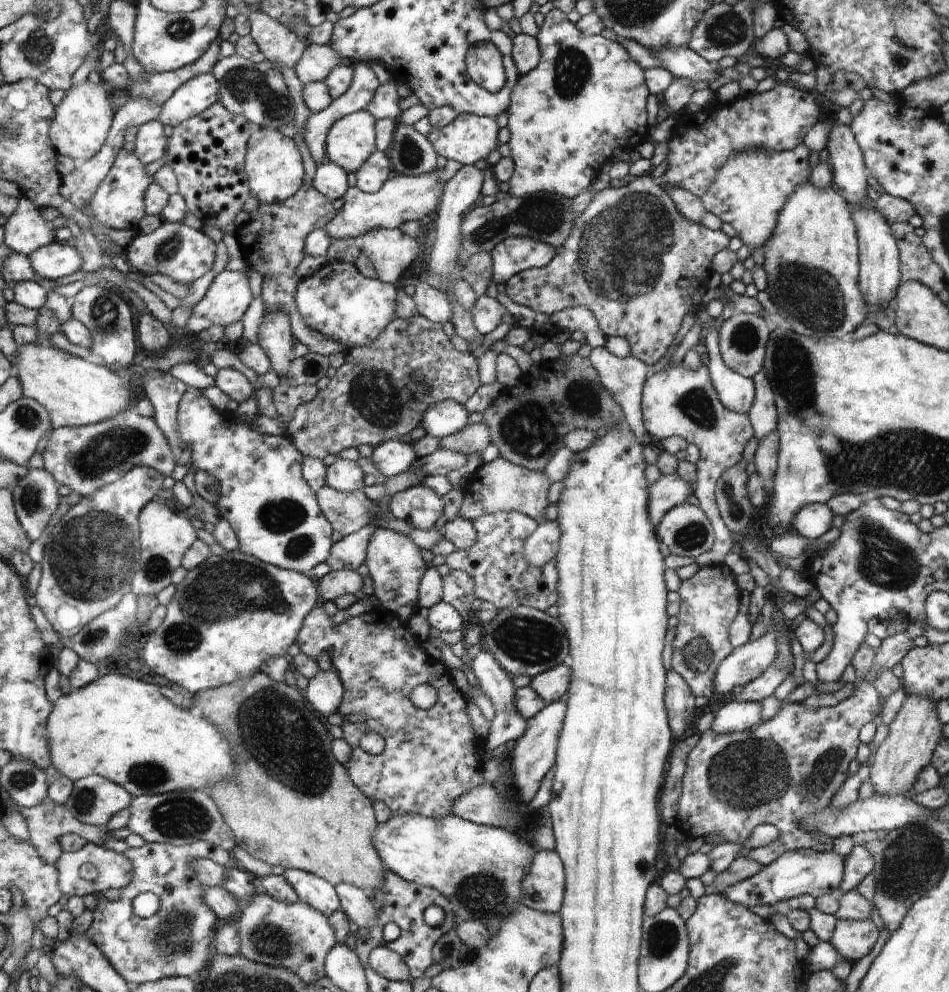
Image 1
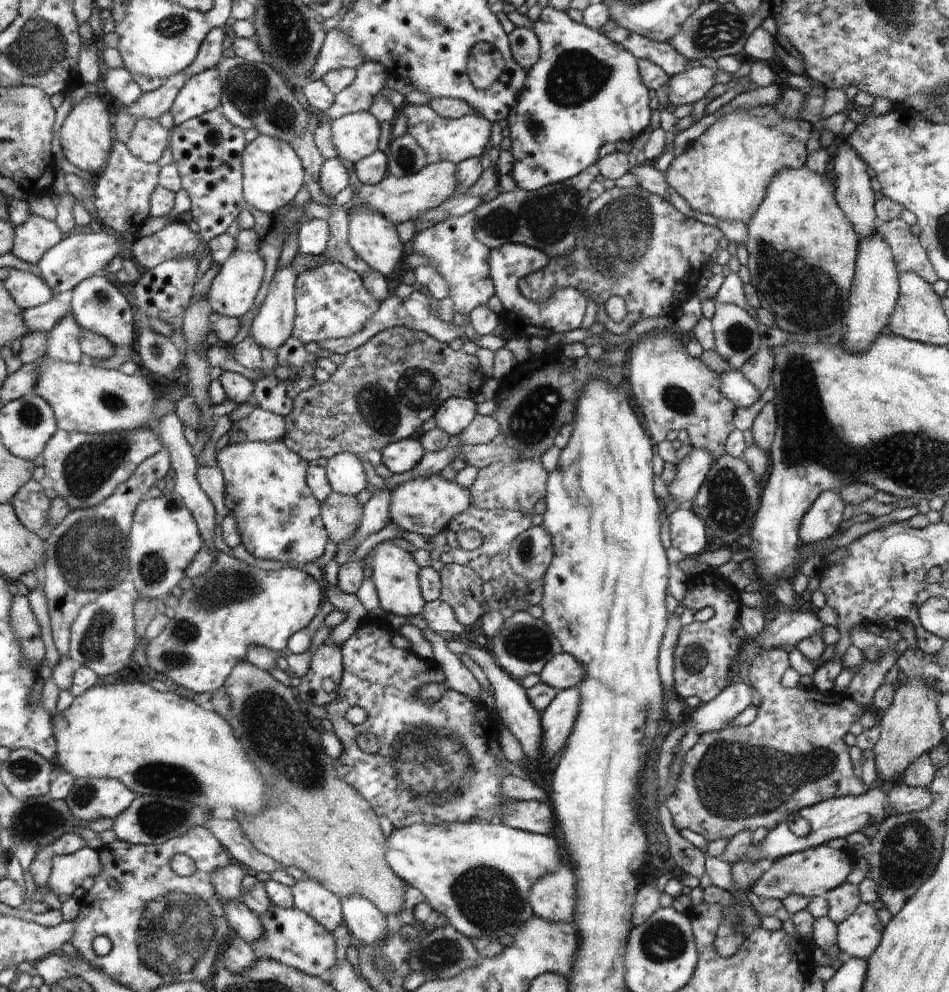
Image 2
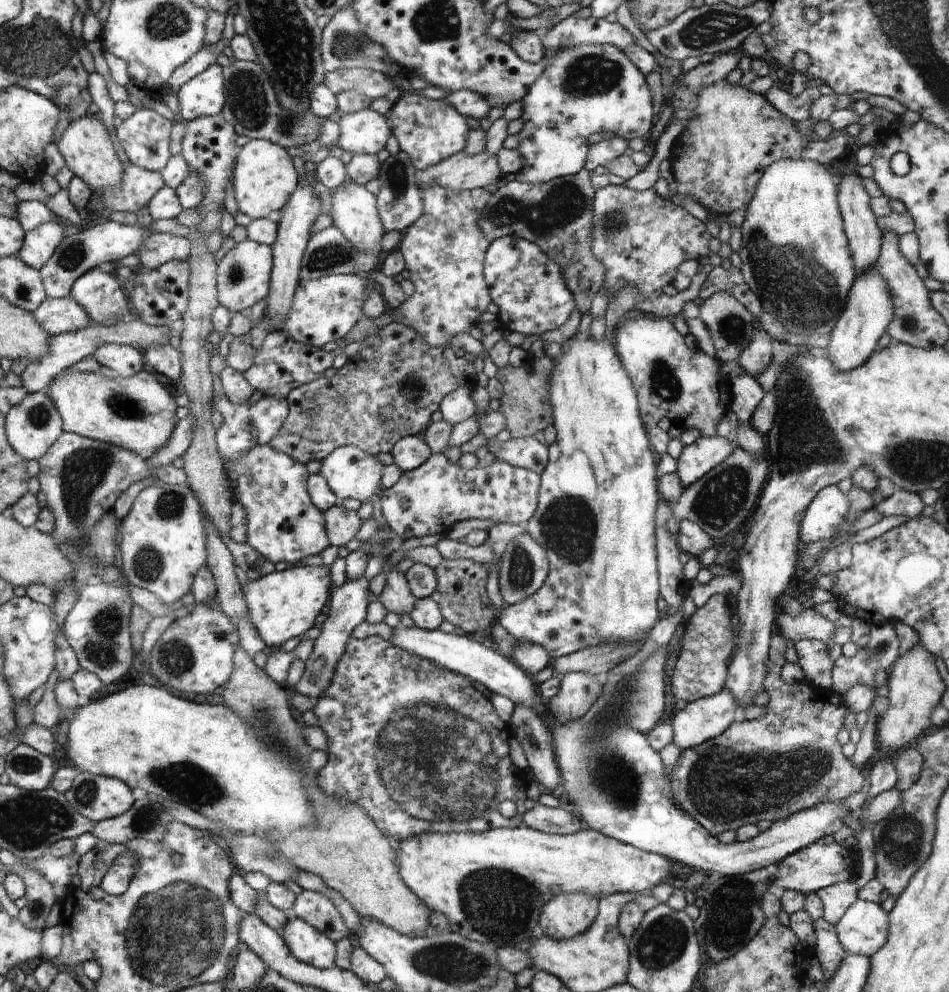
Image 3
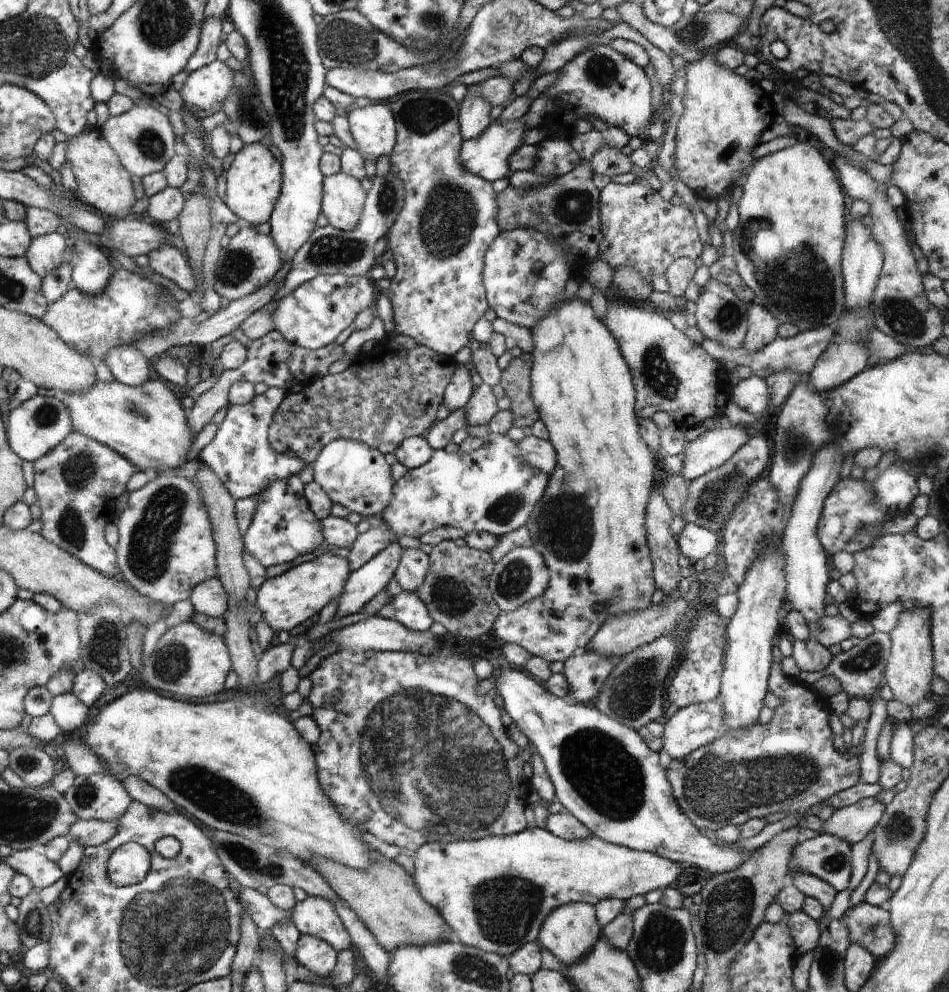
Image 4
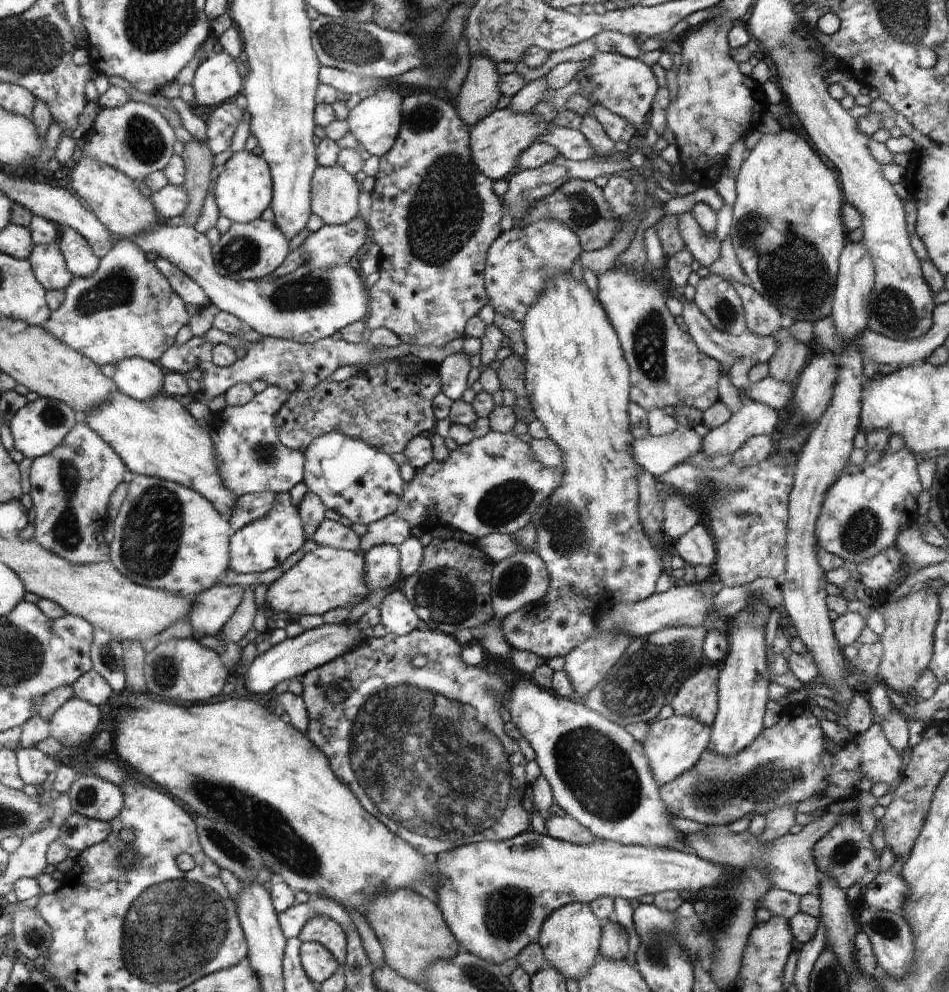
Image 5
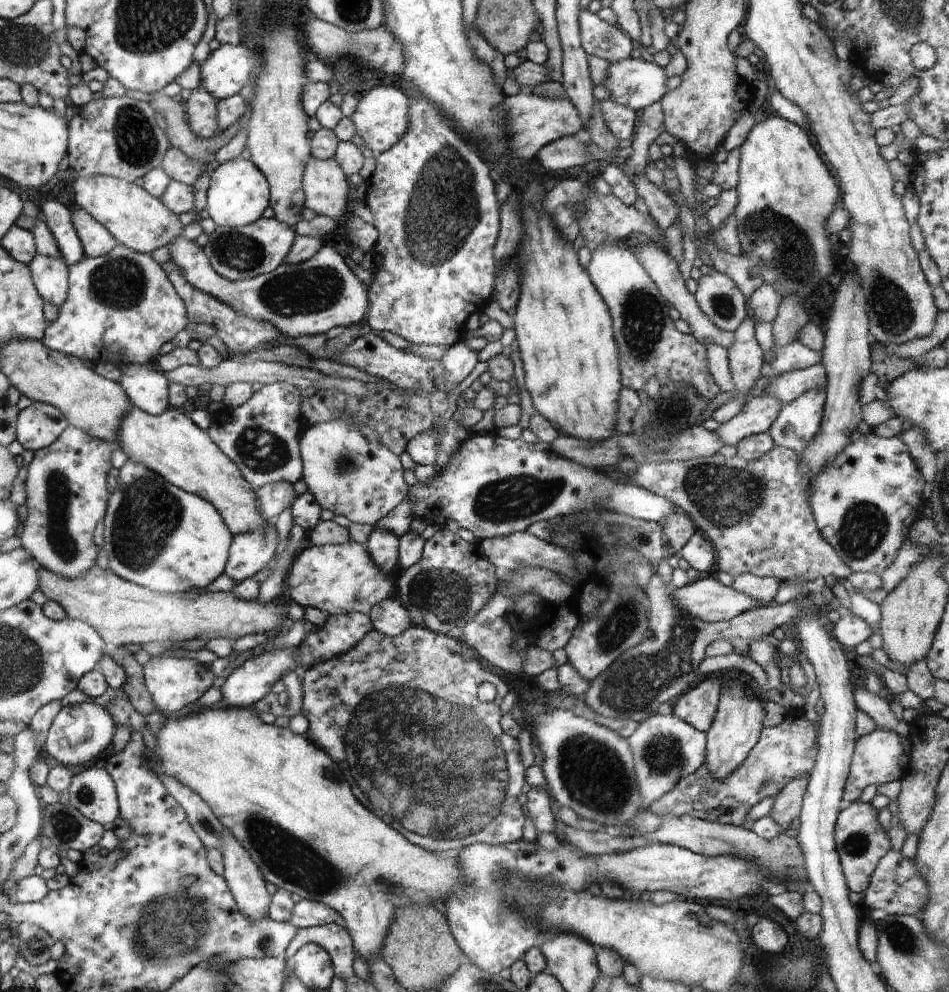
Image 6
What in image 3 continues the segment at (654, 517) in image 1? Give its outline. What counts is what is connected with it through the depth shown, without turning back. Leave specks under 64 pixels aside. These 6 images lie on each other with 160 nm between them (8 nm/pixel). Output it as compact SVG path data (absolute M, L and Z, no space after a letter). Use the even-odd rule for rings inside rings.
M701 436L693 444L686 446L683 450L682 458L677 462L677 474L684 489L694 484L696 480L700 480L706 472L715 468L720 462L724 462L733 450L734 444L730 443L727 438L720 436L710 436L710 438Z

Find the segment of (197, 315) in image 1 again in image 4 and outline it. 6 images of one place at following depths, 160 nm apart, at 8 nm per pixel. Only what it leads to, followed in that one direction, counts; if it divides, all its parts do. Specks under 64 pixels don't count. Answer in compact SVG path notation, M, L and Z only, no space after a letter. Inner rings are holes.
M240 226L235 237L232 237L226 248L221 247L220 257L216 264L214 290L230 302L244 298L267 285L282 266L282 252L271 235L260 234L254 226Z

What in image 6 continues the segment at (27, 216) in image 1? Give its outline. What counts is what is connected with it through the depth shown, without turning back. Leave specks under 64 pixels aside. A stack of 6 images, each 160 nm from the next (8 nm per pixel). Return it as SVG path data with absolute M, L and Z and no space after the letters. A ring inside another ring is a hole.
M36 254L29 264L31 277L46 303L58 307L70 294L70 267L62 258Z

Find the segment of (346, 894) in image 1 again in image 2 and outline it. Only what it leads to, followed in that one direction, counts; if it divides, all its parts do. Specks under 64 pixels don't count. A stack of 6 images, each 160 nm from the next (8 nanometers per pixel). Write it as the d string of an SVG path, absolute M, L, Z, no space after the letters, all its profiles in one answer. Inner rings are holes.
M360 895L342 899L343 920L362 944L375 945L386 938L388 919L372 902Z

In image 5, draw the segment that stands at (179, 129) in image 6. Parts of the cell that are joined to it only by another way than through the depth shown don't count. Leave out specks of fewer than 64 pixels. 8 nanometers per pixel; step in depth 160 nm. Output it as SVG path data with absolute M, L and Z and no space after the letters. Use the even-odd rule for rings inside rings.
M193 140L186 143L185 153L182 155L185 164L185 181L183 187L187 194L187 205L181 214L184 225L193 227L202 214L204 198L212 188L210 172L212 172L213 152L206 144L199 144Z

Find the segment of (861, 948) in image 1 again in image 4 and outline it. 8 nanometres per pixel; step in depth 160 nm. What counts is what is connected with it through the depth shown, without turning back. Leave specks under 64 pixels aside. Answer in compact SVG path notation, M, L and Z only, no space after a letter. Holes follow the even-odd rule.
M865 900L845 912L849 942L858 943L877 959L883 959L895 947L896 935L889 912Z

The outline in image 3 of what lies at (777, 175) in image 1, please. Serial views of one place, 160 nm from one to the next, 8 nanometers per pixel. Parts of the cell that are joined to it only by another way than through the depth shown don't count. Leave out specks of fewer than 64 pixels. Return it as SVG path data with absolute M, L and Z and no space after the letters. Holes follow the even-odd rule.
M725 79L702 88L697 95L698 106L691 111L692 118L687 120L682 134L678 136L682 142L683 155L671 160L677 193L692 196L713 217L728 217L735 210L746 211L764 170L780 158L801 158L802 150L808 146L810 139L802 138L794 122L778 112L765 96L747 87L730 84Z

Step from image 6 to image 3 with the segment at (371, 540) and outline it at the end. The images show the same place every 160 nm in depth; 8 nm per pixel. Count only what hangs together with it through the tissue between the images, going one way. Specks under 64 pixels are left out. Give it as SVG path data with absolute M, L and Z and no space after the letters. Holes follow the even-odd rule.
M364 576L359 580L346 580L342 586L338 586L332 592L331 604L326 611L326 621L313 636L315 640L314 651L305 661L306 670L304 670L300 682L294 686L294 693L307 696L314 702L326 693L334 679L335 669L338 667L339 661L343 659L347 644L351 641L353 630L366 621L370 592L370 580Z

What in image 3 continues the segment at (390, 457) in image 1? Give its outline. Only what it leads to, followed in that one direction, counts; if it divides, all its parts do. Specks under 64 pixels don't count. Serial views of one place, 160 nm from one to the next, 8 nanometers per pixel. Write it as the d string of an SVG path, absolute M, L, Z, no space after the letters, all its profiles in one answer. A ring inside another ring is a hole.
M404 436L391 452L394 463L402 473L418 468L431 456L430 448L420 436Z

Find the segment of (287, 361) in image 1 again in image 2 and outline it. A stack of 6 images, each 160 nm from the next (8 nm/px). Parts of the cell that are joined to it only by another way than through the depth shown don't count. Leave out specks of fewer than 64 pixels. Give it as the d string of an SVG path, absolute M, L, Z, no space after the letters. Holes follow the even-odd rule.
M292 267L277 269L270 283L267 296L262 305L257 310L253 319L251 337L260 347L268 348L272 354L277 354L278 349L283 346L294 335L295 315L298 313L296 308L296 282L298 275Z

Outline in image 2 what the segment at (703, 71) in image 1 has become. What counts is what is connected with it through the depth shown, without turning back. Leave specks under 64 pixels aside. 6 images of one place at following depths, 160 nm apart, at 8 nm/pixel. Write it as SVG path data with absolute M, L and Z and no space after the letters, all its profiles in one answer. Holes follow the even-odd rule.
M620 26L610 30L610 32L604 32L604 30L600 32L604 33L610 40L623 45L637 58L657 64L669 77L690 68L687 65L689 60L683 57L683 54L680 54L669 42L653 41Z

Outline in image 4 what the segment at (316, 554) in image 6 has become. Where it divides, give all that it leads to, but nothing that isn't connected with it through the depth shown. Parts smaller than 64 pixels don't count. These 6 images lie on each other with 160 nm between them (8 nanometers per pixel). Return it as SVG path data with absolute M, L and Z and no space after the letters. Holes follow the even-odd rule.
M325 554L317 559L293 566L284 573L266 579L257 590L257 619L266 622L277 636L280 632L290 632L314 614L318 614L332 598L342 596L351 574L347 558Z

